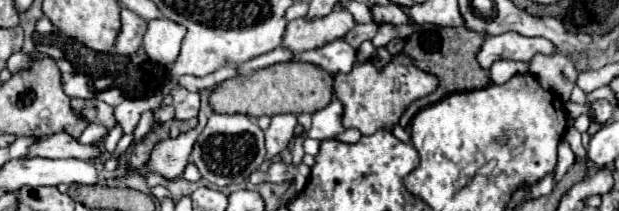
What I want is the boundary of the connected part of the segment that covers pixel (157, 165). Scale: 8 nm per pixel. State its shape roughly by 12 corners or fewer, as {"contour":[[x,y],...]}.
{"contour":[[200,90],[198,126],[160,140],[146,162],[170,182],[184,174],[192,146],[204,130],[210,108]]}

